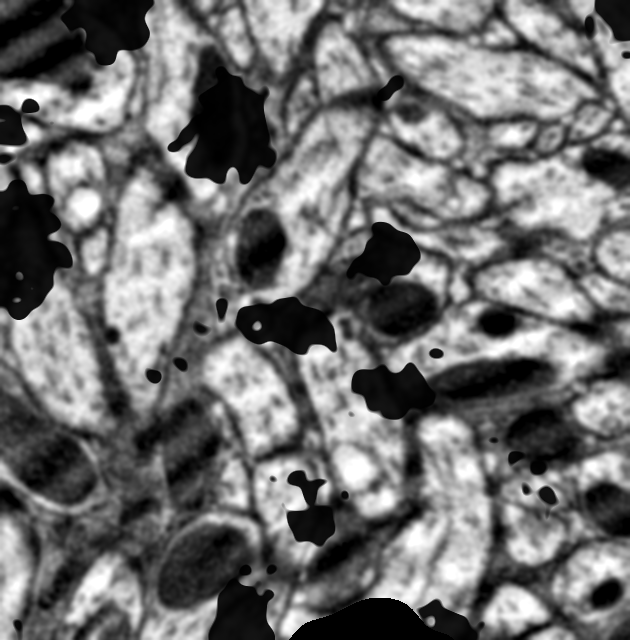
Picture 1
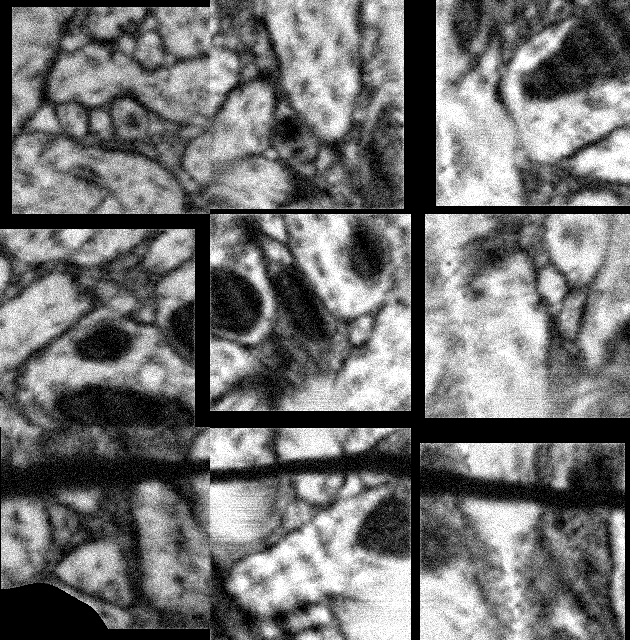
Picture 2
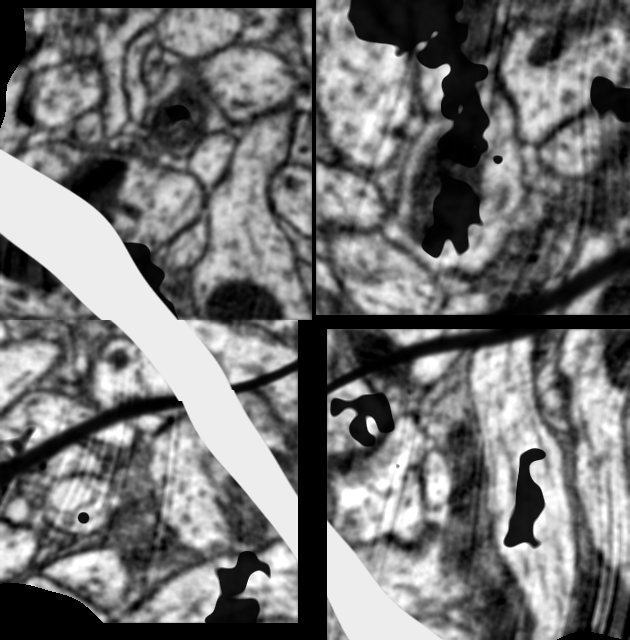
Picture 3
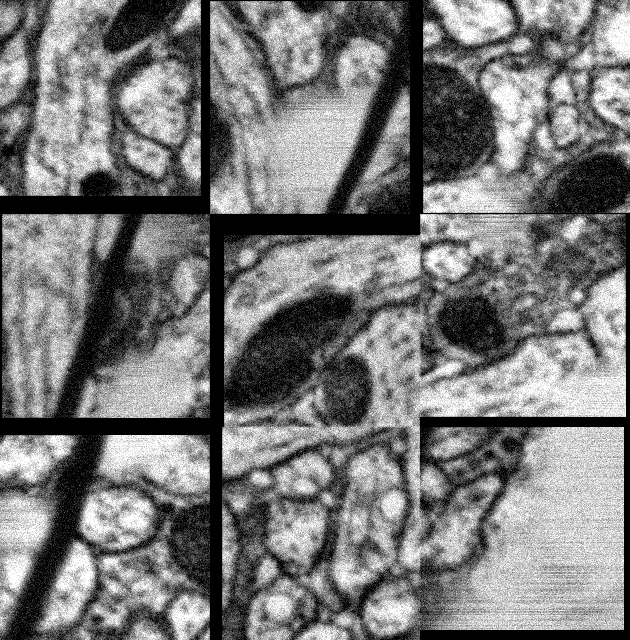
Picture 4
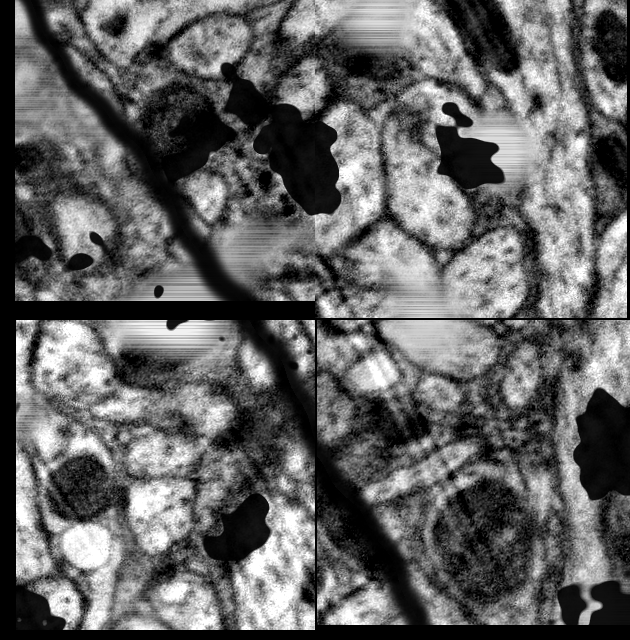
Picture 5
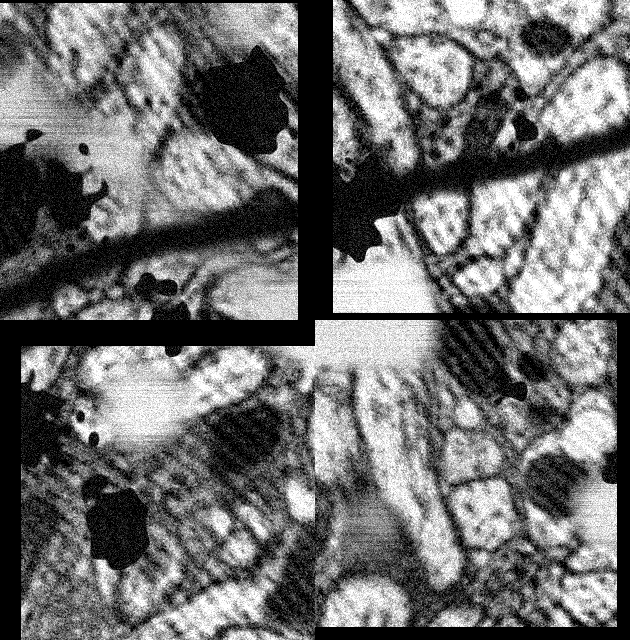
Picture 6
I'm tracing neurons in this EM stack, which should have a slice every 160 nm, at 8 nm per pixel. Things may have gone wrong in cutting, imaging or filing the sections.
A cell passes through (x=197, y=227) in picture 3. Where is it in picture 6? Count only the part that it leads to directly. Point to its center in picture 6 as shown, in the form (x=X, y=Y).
(x=481, y=277)

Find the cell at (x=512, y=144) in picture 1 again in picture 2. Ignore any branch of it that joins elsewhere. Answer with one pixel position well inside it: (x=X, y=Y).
(x=130, y=121)

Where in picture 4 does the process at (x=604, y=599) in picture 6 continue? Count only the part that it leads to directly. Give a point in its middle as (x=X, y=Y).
(x=390, y=610)

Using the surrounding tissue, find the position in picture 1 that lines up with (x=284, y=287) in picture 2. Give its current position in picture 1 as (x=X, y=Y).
(x=331, y=298)

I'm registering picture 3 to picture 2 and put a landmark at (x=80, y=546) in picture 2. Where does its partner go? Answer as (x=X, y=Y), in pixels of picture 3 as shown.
(x=56, y=555)

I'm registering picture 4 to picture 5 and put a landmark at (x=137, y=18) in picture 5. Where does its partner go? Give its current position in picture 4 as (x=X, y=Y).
(x=466, y=14)

